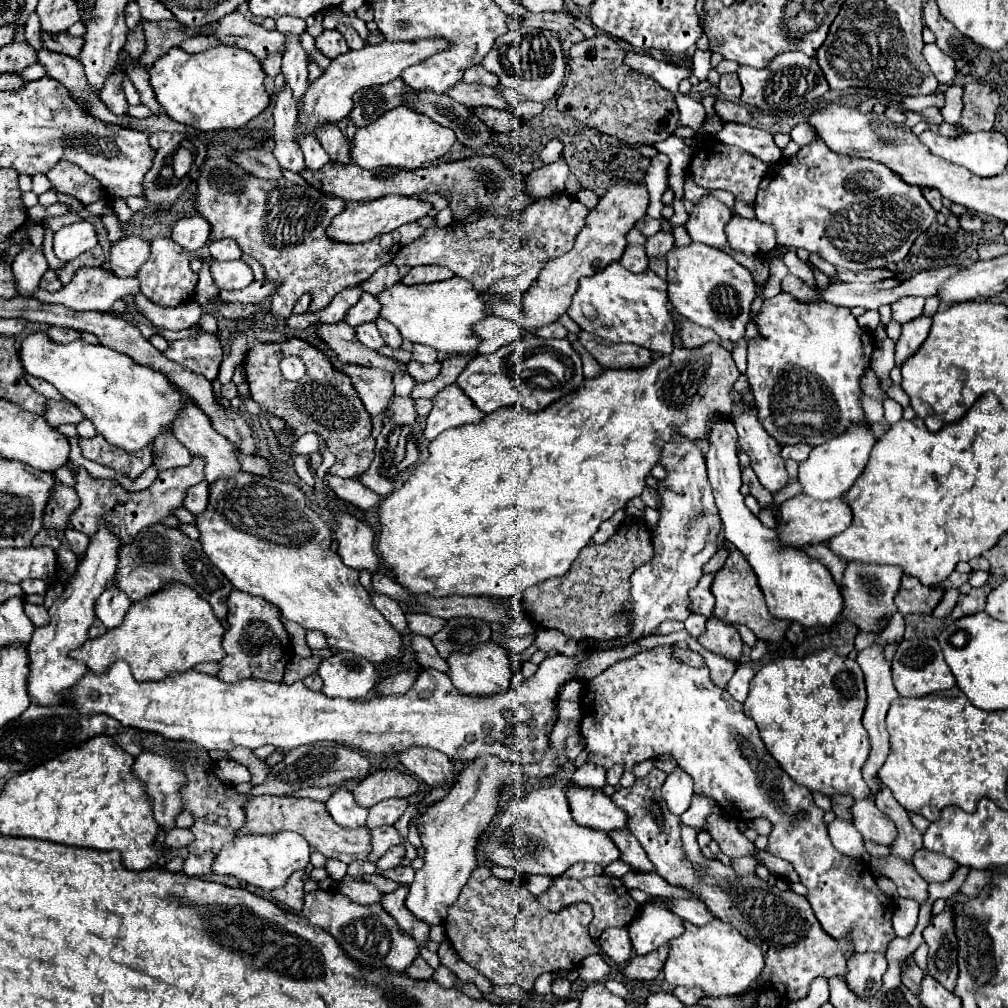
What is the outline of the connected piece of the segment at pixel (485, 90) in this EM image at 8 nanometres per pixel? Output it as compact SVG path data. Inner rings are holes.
M460 82L460 84L454 84L450 90L448 90L448 96L452 96L454 100L466 104L466 106L490 106L490 108L500 108L500 110L510 110L510 104L498 96L498 92L490 86L482 86L482 84L466 84L466 82Z

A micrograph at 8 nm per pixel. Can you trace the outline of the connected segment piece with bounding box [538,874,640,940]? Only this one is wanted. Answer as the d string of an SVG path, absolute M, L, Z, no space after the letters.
M566 874L556 876L552 880L550 888L544 894L538 896L538 902L540 902L542 908L546 908L546 910L550 908L554 912L568 906L568 904L574 904L574 902L588 902L592 906L592 910L594 910L594 918L590 922L590 936L594 940L610 926L618 926L618 928L628 926L634 920L634 916L636 916L636 912L640 908L638 902L630 898L628 888L622 884L622 880L614 878L614 876L606 876L606 874L590 876L590 878L570 878Z

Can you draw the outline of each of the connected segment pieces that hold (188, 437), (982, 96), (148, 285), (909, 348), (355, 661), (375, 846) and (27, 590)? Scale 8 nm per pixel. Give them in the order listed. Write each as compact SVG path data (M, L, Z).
M180 392L180 394L182 394L182 400L184 400L184 416L180 416L180 420L176 420L174 436L190 450L190 454L202 456L206 460L206 480L208 482L214 482L220 476L234 476L240 470L240 464L234 456L236 446L212 428L208 416L204 412L200 412L200 408L196 408L192 404L192 400L188 400L188 396L184 396L184 392Z
M966 84L964 86L964 110L962 110L962 118L956 124L940 124L938 134L952 138L958 134L958 130L966 130L966 132L978 132L978 130L986 130L990 132L994 126L994 118L996 118L996 110L998 110L998 92L986 84Z
M154 238L150 242L150 258L140 266L136 280L140 282L140 292L160 306L178 306L194 298L194 288L198 284L198 274L190 270L190 256L170 238Z
M920 316L902 326L902 336L896 342L896 366L902 366L904 360L916 354L916 350L922 346L930 332L930 324L932 324L930 318Z
M352 652L332 654L320 664L318 674L324 682L322 692L326 696L350 700L366 698L378 678L374 664Z
M380 826L372 830L372 854L370 854L370 862L378 862L378 858L392 846L402 844L402 836L394 826Z
M22 580L20 588L22 588L24 596L28 596L28 594L46 594L46 582L42 582L42 580Z

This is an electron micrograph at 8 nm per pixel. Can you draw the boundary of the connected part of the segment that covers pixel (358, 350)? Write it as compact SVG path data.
M344 322L336 324L320 324L316 328L316 336L328 344L328 348L338 356L342 362L350 364L360 364L360 366L372 366L372 368L382 368L382 370L396 370L398 364L392 358L380 356L376 350L366 348L356 340L354 328L350 328Z

